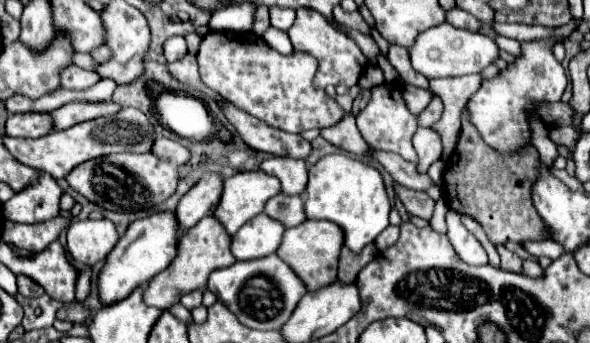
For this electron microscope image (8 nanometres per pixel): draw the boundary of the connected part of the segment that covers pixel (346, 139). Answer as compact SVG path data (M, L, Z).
M346 116L342 124L336 124L336 128L320 130L320 136L346 152L368 156L368 146L364 144L364 140L360 140L360 132L354 124L354 116Z

